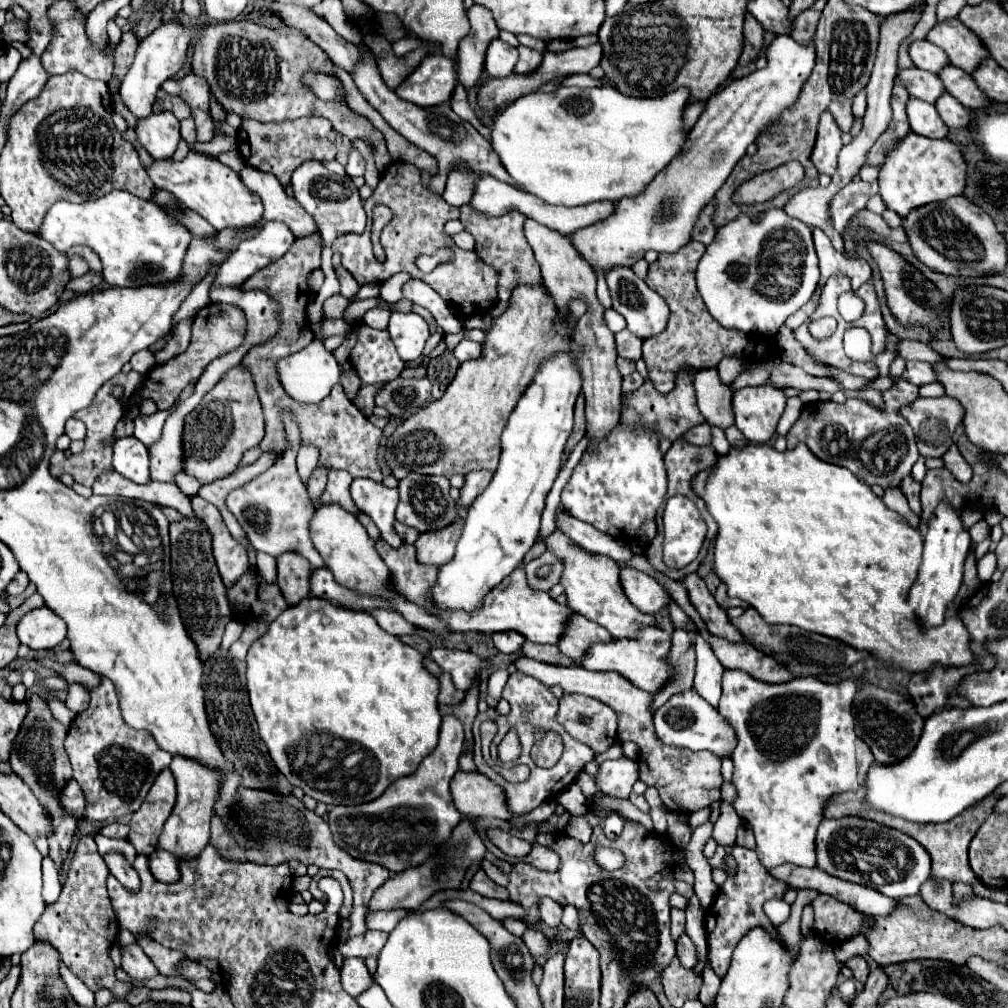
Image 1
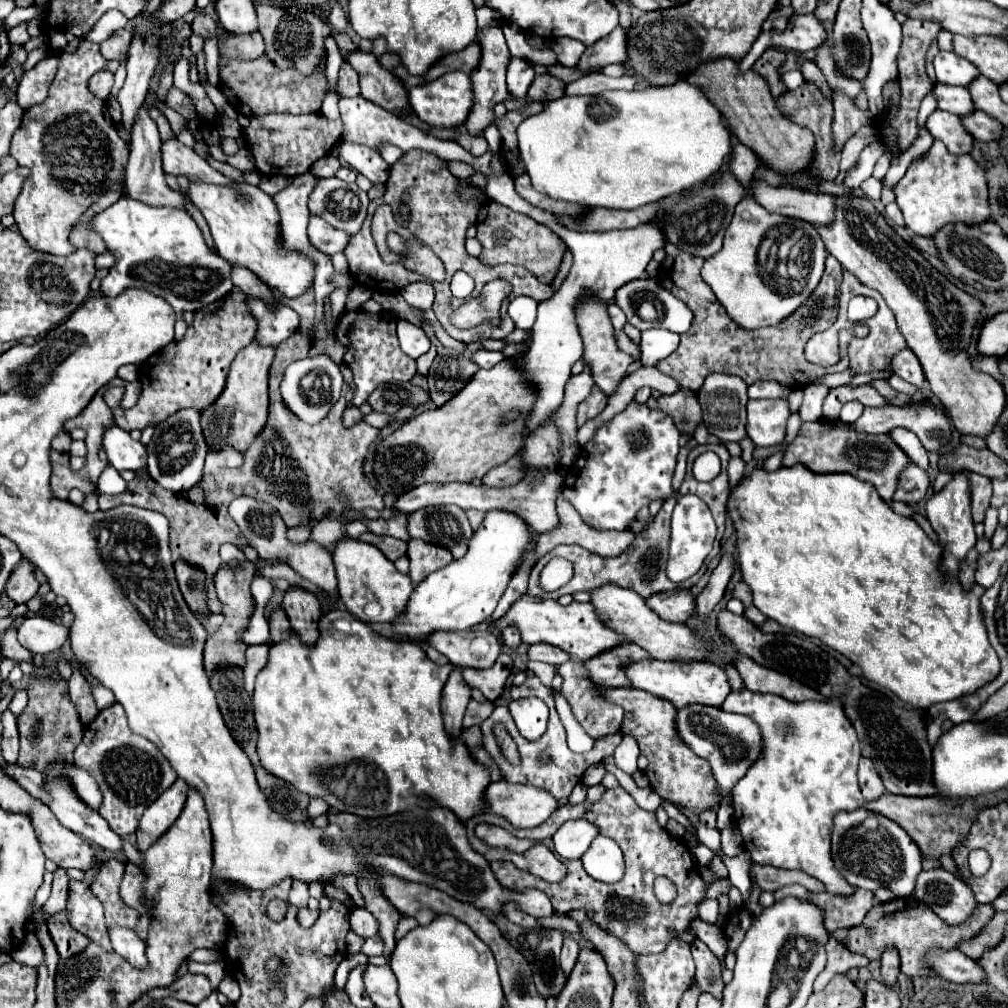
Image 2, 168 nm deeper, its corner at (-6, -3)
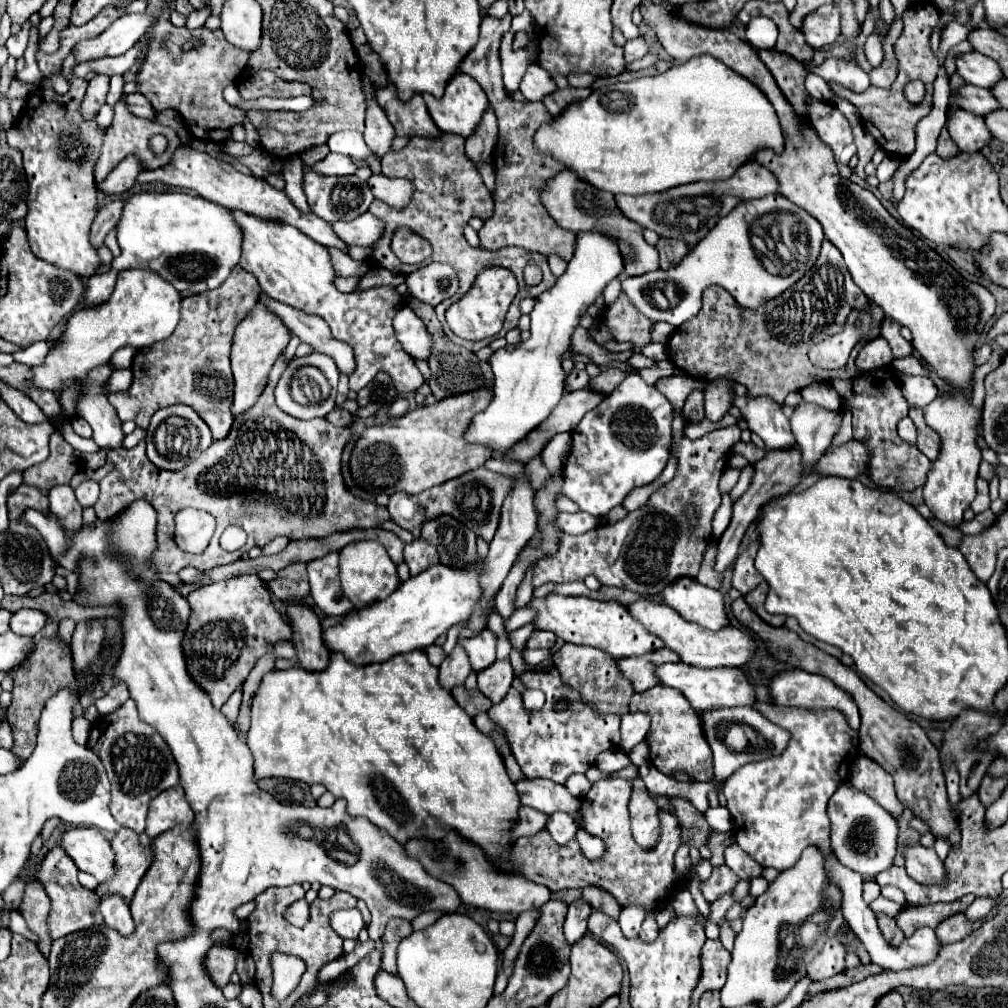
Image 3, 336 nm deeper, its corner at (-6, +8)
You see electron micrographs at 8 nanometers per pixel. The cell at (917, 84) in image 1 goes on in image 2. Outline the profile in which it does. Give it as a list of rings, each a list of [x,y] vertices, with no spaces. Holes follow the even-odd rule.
[[[936,83],[932,93],[938,101],[938,109],[942,111],[950,111],[954,115],[966,115],[974,111],[974,105],[966,87],[946,87],[942,83]]]

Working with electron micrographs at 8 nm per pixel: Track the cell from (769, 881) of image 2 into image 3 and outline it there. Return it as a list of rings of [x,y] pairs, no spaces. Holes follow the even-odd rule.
[[[732,844],[726,848],[724,860],[726,860],[726,866],[742,880],[752,880],[754,876],[762,874],[762,866],[758,862],[754,862],[746,852],[742,852],[742,848],[738,848],[738,844]]]

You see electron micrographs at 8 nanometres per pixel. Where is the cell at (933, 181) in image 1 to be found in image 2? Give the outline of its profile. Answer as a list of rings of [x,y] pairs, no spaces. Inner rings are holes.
[[[934,141],[926,155],[912,161],[906,175],[894,187],[894,195],[904,213],[906,227],[916,235],[932,237],[936,229],[950,221],[982,223],[990,219],[984,171],[970,155],[954,155],[940,141]]]

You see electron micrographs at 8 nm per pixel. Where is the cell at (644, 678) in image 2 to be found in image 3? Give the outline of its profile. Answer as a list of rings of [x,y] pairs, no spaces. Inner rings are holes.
[[[684,662],[680,664],[662,664],[656,670],[660,682],[664,686],[680,690],[686,700],[692,704],[694,710],[706,712],[716,708],[734,708],[734,706],[750,706],[756,704],[756,688],[746,678],[746,674],[738,668],[714,668],[714,670],[702,670],[696,666],[688,666]]]

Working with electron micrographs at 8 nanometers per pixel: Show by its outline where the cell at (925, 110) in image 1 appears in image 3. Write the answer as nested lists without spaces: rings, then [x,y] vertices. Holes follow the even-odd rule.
[[[966,110],[952,112],[948,116],[948,128],[960,152],[980,152],[992,140],[984,118]]]

